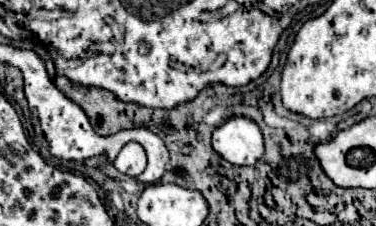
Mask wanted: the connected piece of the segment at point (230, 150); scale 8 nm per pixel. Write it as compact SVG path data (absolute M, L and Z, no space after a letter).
M229 117L213 131L213 149L233 165L255 165L263 157L263 135L249 117Z

